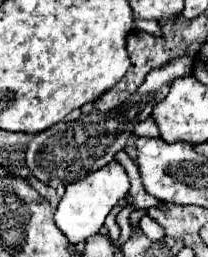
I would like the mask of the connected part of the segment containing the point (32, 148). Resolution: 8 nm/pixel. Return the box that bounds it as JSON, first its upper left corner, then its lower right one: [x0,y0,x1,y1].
[26,56,192,188]

